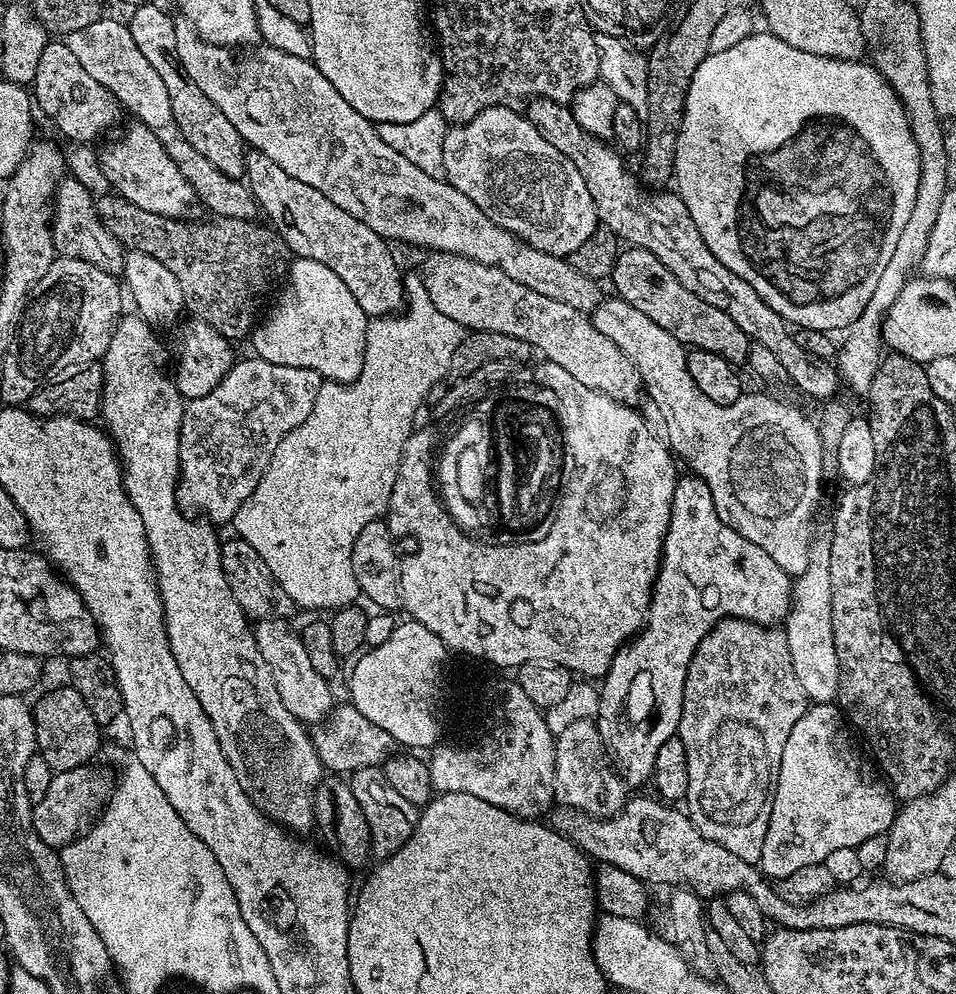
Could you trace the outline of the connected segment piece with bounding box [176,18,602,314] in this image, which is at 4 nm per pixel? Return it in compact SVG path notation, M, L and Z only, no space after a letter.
M176 20L176 45L178 58L194 86L226 114L233 124L234 130L243 138L249 149L266 154L290 178L298 178L298 182L306 182L306 186L314 186L314 190L322 190L334 206L346 210L346 214L354 214L358 222L366 222L374 234L383 240L400 244L413 244L416 248L434 252L449 252L455 256L465 256L474 262L482 262L486 266L494 266L502 270L502 274L510 274L514 282L522 282L522 286L530 286L530 290L538 294L546 294L546 298L554 298L554 302L566 302L566 306L574 306L574 310L588 314L600 303L601 285L595 280L586 278L586 274L578 274L572 263L562 256L546 254L542 250L534 250L534 246L525 244L513 232L498 226L462 190L439 176L425 174L418 170L414 162L409 162L398 150L386 146L378 134L372 121L362 118L334 86L330 86L326 74L318 70L309 58L294 58L294 54L286 54L277 48L252 46L247 50L233 50L222 44L212 44L197 36L194 26L189 20Z

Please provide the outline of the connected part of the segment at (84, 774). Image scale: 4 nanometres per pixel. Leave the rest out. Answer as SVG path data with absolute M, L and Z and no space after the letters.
M85 766L55 773L44 797L33 803L34 830L38 838L42 838L42 842L46 842L51 848L59 850L75 840L93 823L94 817L105 803L106 788L104 792L103 782L90 769L91 767Z

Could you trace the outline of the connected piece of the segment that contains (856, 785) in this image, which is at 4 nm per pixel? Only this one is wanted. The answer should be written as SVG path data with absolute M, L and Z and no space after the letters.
M835 703L812 704L802 718L794 722L794 730L790 730L790 738L786 738L786 746L782 749L774 806L770 810L766 842L762 842L762 858L758 865L769 881L779 882L790 874L798 874L798 870L806 866L823 864L826 854L833 850L856 849L859 844L866 842L866 838L885 835L894 822L898 811L897 801L887 783L874 771L873 765L868 765L856 753L851 735L853 733L846 723L846 717Z

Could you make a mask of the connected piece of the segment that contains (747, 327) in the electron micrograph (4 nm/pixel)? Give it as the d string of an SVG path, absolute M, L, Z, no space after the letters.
M538 96L529 99L527 104L527 118L538 130L538 134L542 134L542 138L546 138L546 142L550 142L550 146L554 146L554 150L558 150L558 154L570 158L570 162L574 162L578 174L582 174L582 178L590 190L590 198L594 198L596 219L599 223L614 230L614 234L625 245L650 250L650 254L654 254L654 258L658 258L658 262L662 262L662 266L666 266L666 270L670 270L670 274L674 274L674 278L678 278L678 282L682 282L682 286L686 286L686 290L690 290L690 294L698 294L698 298L702 298L702 302L710 302L710 306L718 306L718 310L730 314L730 319L747 334L751 343L768 347L778 357L778 363L785 368L788 375L787 383L789 385L793 384L798 391L805 392L810 399L820 400L819 402L826 402L837 395L836 390L841 388L842 381L835 363L832 360L820 360L816 356L806 354L806 350L802 350L802 346L796 344L795 335L790 331L788 321L783 320L774 310L770 310L770 306L766 306L766 302L762 302L758 290L754 290L754 286L750 286L750 282L746 282L742 278L738 278L738 274L726 270L726 266L722 266L722 262L718 262L718 258L714 258L714 254L710 254L706 242L702 242L702 234L698 234L698 226L694 226L694 218L690 218L690 210L686 210L686 202L682 202L679 194L672 190L649 190L645 187L638 179L637 173L633 169L631 172L624 165L625 157L615 147L607 148L607 143L584 132L582 126L575 121L571 107L565 106L561 101L547 100Z

